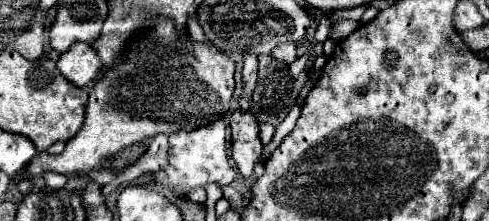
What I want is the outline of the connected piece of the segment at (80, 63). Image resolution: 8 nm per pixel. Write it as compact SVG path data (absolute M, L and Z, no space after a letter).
M74 43L74 47L60 55L56 67L68 81L78 87L86 87L96 81L104 69L104 63L98 53L94 53L92 43Z

